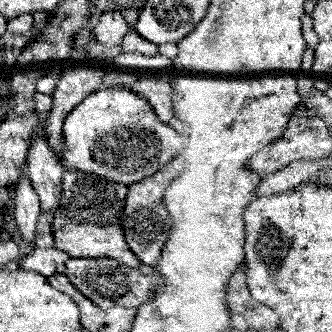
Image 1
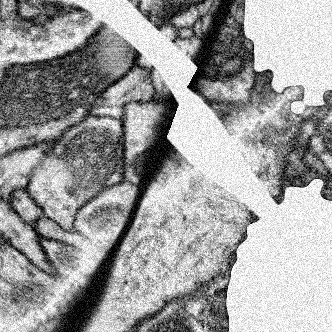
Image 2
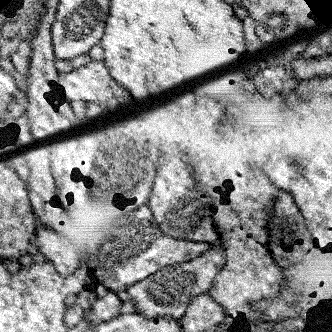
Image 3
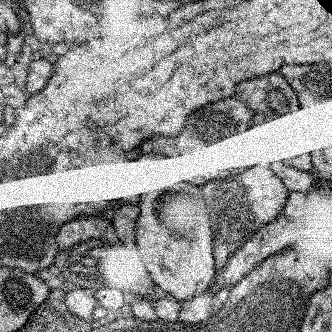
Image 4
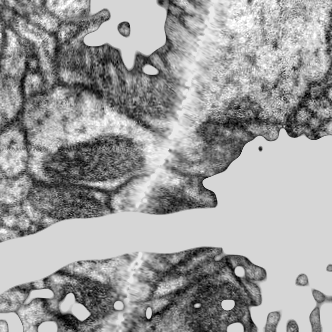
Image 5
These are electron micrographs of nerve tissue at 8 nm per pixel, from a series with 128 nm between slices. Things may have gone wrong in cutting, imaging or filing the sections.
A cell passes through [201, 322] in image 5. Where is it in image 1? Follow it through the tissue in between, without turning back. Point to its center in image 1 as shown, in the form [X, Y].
[253, 324]

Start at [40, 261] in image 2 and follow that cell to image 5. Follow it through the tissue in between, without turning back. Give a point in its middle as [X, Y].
[11, 157]

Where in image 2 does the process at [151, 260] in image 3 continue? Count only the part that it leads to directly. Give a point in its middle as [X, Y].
[79, 167]

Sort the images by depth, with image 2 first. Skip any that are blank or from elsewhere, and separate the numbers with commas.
2, 4, 1, 3, 5

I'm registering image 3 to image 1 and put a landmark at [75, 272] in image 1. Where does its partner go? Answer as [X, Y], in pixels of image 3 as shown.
[140, 293]

